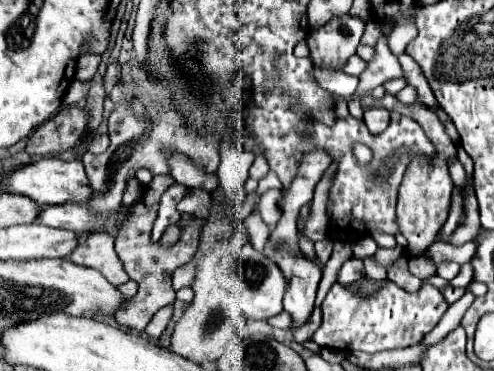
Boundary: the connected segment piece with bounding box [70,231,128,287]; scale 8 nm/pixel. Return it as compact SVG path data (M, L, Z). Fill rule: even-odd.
M104 231L88 233L86 241L72 253L72 263L100 271L112 285L122 285L128 281L128 273L120 265L114 251L114 237Z

